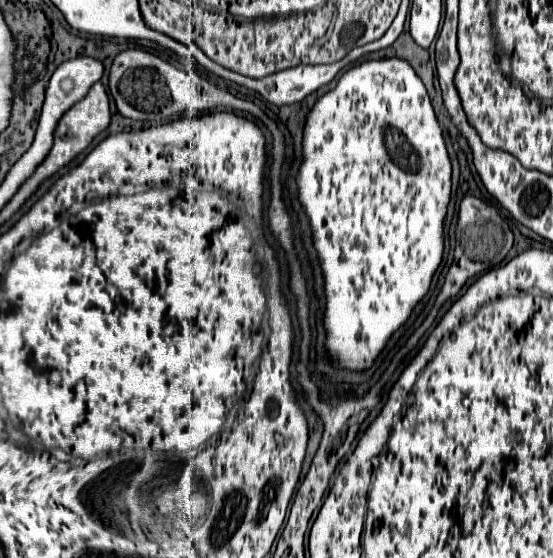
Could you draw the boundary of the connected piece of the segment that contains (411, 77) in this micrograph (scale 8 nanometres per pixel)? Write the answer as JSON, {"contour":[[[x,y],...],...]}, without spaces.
{"contour":[[[400,58],[370,60],[370,62],[364,62],[364,64],[348,70],[346,74],[342,74],[336,88],[326,92],[322,98],[318,98],[318,102],[310,110],[310,114],[306,118],[306,128],[304,128],[304,162],[300,166],[298,190],[300,190],[300,202],[306,208],[306,214],[310,216],[310,224],[314,230],[314,244],[320,254],[324,280],[326,280],[326,314],[324,314],[324,326],[328,332],[326,348],[338,360],[338,364],[342,368],[352,368],[352,370],[370,368],[374,358],[386,346],[390,334],[394,330],[398,330],[408,320],[416,302],[428,292],[432,274],[440,266],[442,252],[444,252],[442,224],[444,224],[446,206],[450,200],[450,174],[452,174],[450,158],[448,158],[448,152],[444,146],[440,124],[438,124],[434,108],[430,104],[428,92],[426,92],[422,80],[416,76],[416,72],[412,70],[412,66],[406,60],[400,60]]]}

